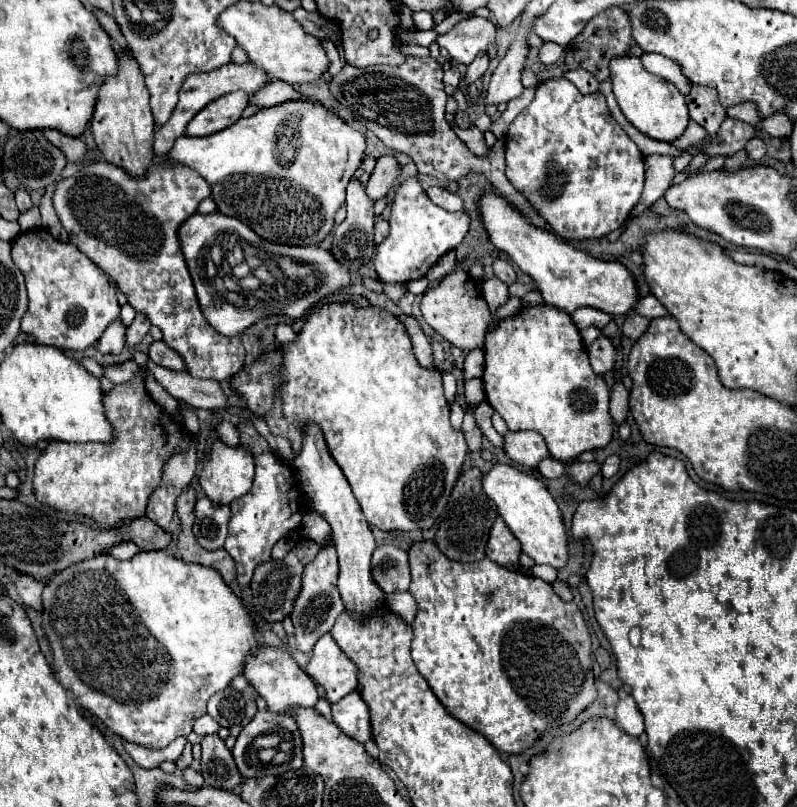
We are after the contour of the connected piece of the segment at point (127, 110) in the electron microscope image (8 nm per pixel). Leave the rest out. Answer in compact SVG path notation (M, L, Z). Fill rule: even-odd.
M130 48L118 52L118 72L116 76L106 76L104 84L98 88L98 100L94 106L90 130L94 140L110 164L124 168L132 176L144 176L150 166L152 154L152 136L154 136L154 118L148 104L148 90L142 80L142 70L134 60Z

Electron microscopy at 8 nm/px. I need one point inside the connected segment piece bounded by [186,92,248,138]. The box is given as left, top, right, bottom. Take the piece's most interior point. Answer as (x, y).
(221, 113)

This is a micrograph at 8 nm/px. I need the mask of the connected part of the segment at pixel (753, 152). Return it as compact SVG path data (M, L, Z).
M752 138L746 144L746 150L750 154L750 160L760 160L766 154L766 142L762 138Z

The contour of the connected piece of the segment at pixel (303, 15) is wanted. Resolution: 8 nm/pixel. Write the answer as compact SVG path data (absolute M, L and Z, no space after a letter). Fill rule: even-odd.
M298 8L298 10L294 10L292 14L294 14L294 18L302 24L302 28L306 28L306 32L310 32L312 36L316 36L316 38L326 38L326 36L328 36L328 38L336 40L338 28L330 28L320 14L316 14L316 12L314 12L314 14L312 14L312 12L306 12L304 8Z

